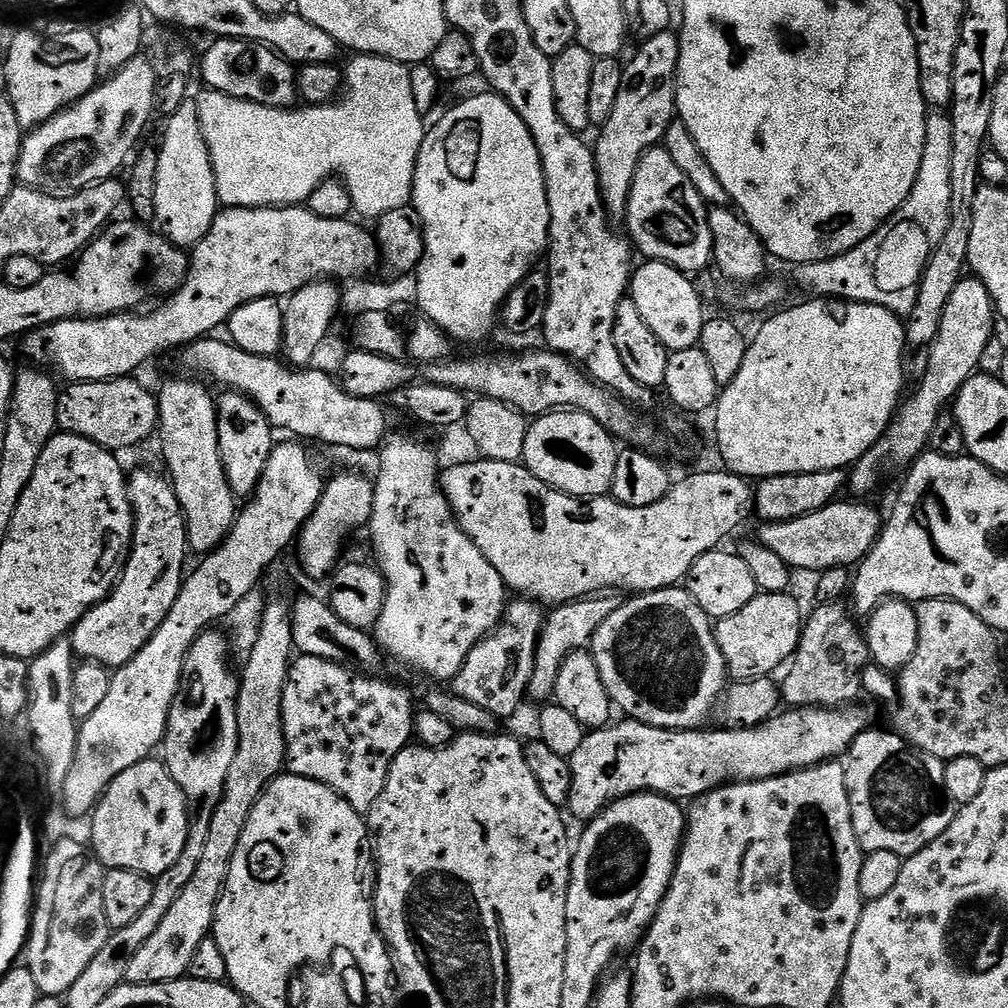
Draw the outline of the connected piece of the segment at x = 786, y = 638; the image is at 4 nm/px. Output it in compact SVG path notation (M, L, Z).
M760 592L738 614L730 614L730 618L722 618L715 621L714 631L716 644L724 655L724 664L728 668L729 677L733 681L759 680L773 675L772 671L783 669L796 652L800 641L800 630L802 627L802 612L796 605L796 600L788 592Z

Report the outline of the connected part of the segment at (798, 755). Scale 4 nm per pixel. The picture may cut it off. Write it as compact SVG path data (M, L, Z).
M837 706L835 708L793 708L781 711L772 717L771 720L764 721L763 724L756 724L752 728L743 726L723 726L717 732L704 732L695 728L659 728L643 724L637 720L627 718L621 719L621 724L617 722L609 723L607 726L589 731L580 745L576 747L570 757L570 769L572 772L572 782L568 790L567 810L573 812L581 822L592 820L599 812L604 811L613 800L620 800L623 796L633 796L635 792L654 792L657 796L667 796L670 800L677 802L691 802L703 792L712 792L716 788L722 788L729 782L743 782L745 780L765 780L770 776L783 776L786 772L796 772L799 768L808 768L811 764L831 761L836 755L843 753L849 747L852 737L865 731L872 720L872 716L864 708L852 708L856 706Z

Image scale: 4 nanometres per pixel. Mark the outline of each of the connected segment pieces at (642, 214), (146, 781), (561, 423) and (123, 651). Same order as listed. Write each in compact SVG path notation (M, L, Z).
M662 146L650 148L640 160L628 198L627 235L635 251L648 260L663 260L679 272L697 274L713 263L708 210L709 205L690 186L690 178L678 170L670 154Z
M159 759L139 760L130 766L105 790L103 798L91 813L92 844L91 851L105 869L134 870L143 876L153 878L166 874L178 858L182 858L182 850L188 841L188 803L174 778L169 774Z
M557 410L531 421L522 463L538 479L559 492L577 498L591 498L611 493L617 455L618 444L612 433L590 418L590 414Z
M148 468L138 469L128 476L128 497L132 499L136 525L120 578L112 585L112 593L90 608L70 633L73 653L81 661L102 664L109 670L130 662L154 638L154 630L162 626L166 614L170 614L170 606L178 598L180 585L186 579L184 559L190 556L188 524L167 475L159 476Z

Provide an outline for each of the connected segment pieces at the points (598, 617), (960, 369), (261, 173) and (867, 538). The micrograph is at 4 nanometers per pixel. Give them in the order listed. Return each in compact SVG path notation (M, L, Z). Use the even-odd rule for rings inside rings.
M597 594L595 596L585 596L582 600L572 600L568 604L555 605L545 615L544 625L540 631L540 637L536 643L536 657L534 658L533 674L528 686L529 697L539 702L549 699L556 691L558 682L558 670L562 668L562 662L572 652L579 652L587 649L592 642L592 635L596 628L606 622L614 610L622 602L621 597L616 594ZM548 696L548 697L547 697Z
M965 278L954 286L954 294L950 294L950 302L946 302L946 310L942 310L942 324L938 326L938 338L934 338L928 349L928 365L918 377L916 389L912 397L901 403L897 413L892 417L892 424L884 432L884 437L854 465L850 472L850 488L856 492L872 492L880 482L880 475L891 468L907 469L912 461L924 455L928 448L928 439L934 430L934 422L945 415L944 408L953 403L960 393L961 386L971 376L977 375L979 359L984 348L993 341L992 323L998 317L992 307L992 299L975 278Z
M356 54L351 57L348 68L343 69L344 87L342 95L327 105L326 110L277 110L270 106L255 104L249 100L239 100L233 96L221 96L219 94L197 95L195 97L198 106L198 118L201 120L202 134L205 136L206 146L209 147L212 159L213 172L216 175L217 198L221 205L229 208L287 208L289 206L303 205L313 194L320 184L337 176L348 188L352 199L352 207L364 216L378 218L382 213L390 210L398 210L405 207L412 199L412 183L416 173L416 163L420 147L424 141L426 131L425 117L421 116L418 106L414 106L414 98L410 91L410 71L405 65L397 60L391 60L385 56L369 56Z
M833 502L822 510L799 516L793 520L764 522L759 526L758 543L774 550L789 568L819 574L831 568L859 565L876 545L882 531L882 516L868 504L840 504Z

